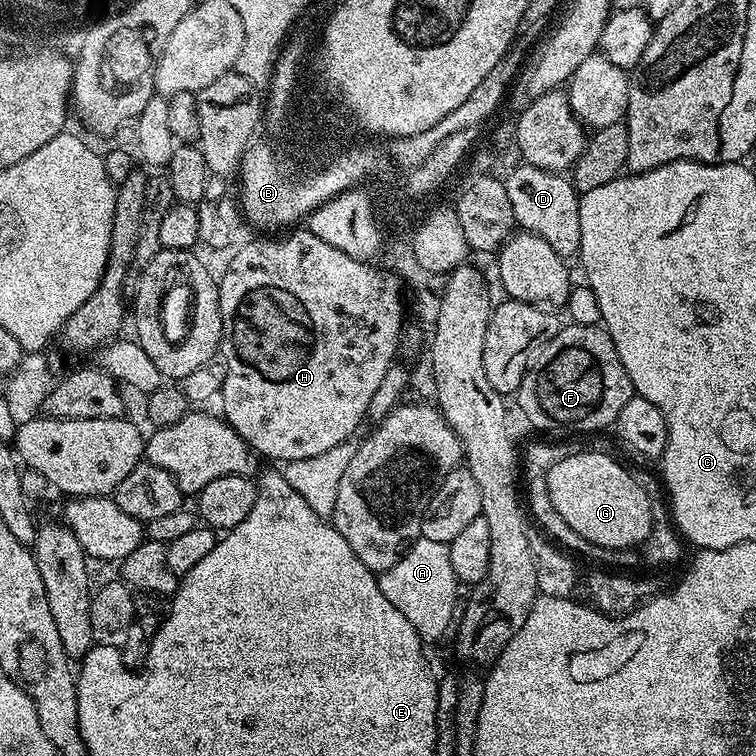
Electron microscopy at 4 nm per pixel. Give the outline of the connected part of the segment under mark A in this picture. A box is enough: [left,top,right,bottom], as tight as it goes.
[379,537,460,644]

